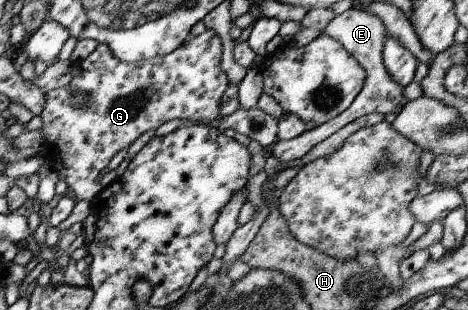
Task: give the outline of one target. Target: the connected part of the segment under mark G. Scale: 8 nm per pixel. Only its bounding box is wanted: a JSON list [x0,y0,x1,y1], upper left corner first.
[40,29,230,203]

